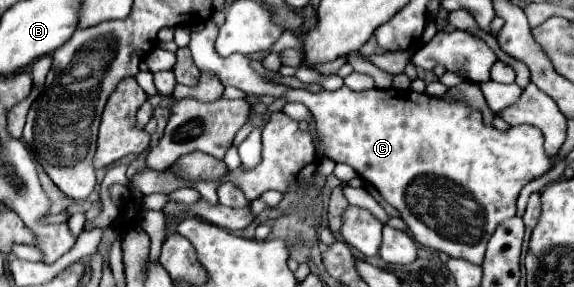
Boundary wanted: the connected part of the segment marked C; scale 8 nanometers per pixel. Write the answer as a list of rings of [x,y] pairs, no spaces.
[[[208,19],[202,31],[190,35],[192,39],[188,47],[196,67],[202,73],[218,77],[224,87],[232,85],[244,93],[254,95],[284,95],[288,101],[304,103],[314,117],[314,129],[320,145],[324,147],[324,155],[336,163],[350,165],[364,181],[374,185],[380,195],[400,211],[400,217],[410,227],[414,241],[422,247],[444,251],[450,257],[470,261],[472,265],[482,265],[488,240],[496,225],[502,221],[502,217],[506,219],[516,215],[516,199],[520,189],[552,167],[552,159],[544,153],[542,147],[542,133],[532,125],[510,127],[506,133],[502,133],[494,127],[486,127],[482,123],[482,113],[470,107],[466,101],[440,99],[410,89],[406,89],[406,93],[400,93],[398,89],[370,89],[356,93],[348,87],[322,93],[312,93],[308,89],[288,89],[286,85],[268,83],[262,75],[254,73],[246,55],[234,53],[230,57],[220,57],[214,49],[216,33],[216,23]]]

